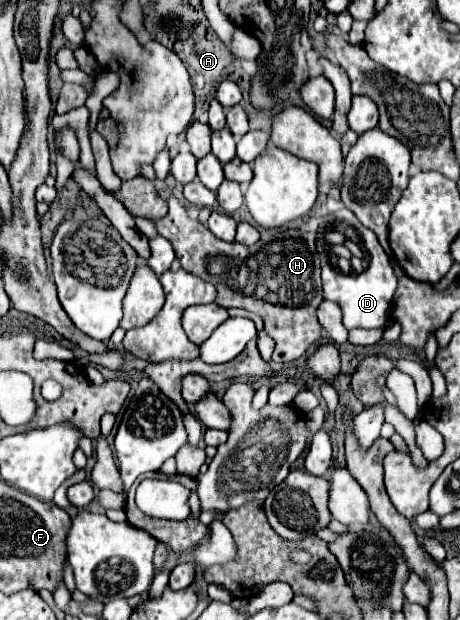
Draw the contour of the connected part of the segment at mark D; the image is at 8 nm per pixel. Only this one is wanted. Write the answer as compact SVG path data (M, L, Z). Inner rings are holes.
M340 209L324 217L318 235L316 249L322 263L324 299L340 305L344 315L344 327L354 329L376 329L382 327L392 311L392 297L396 291L396 275L390 265L386 251L380 247L374 231L364 227L350 209ZM336 245L346 245L352 253L350 259L336 255Z

